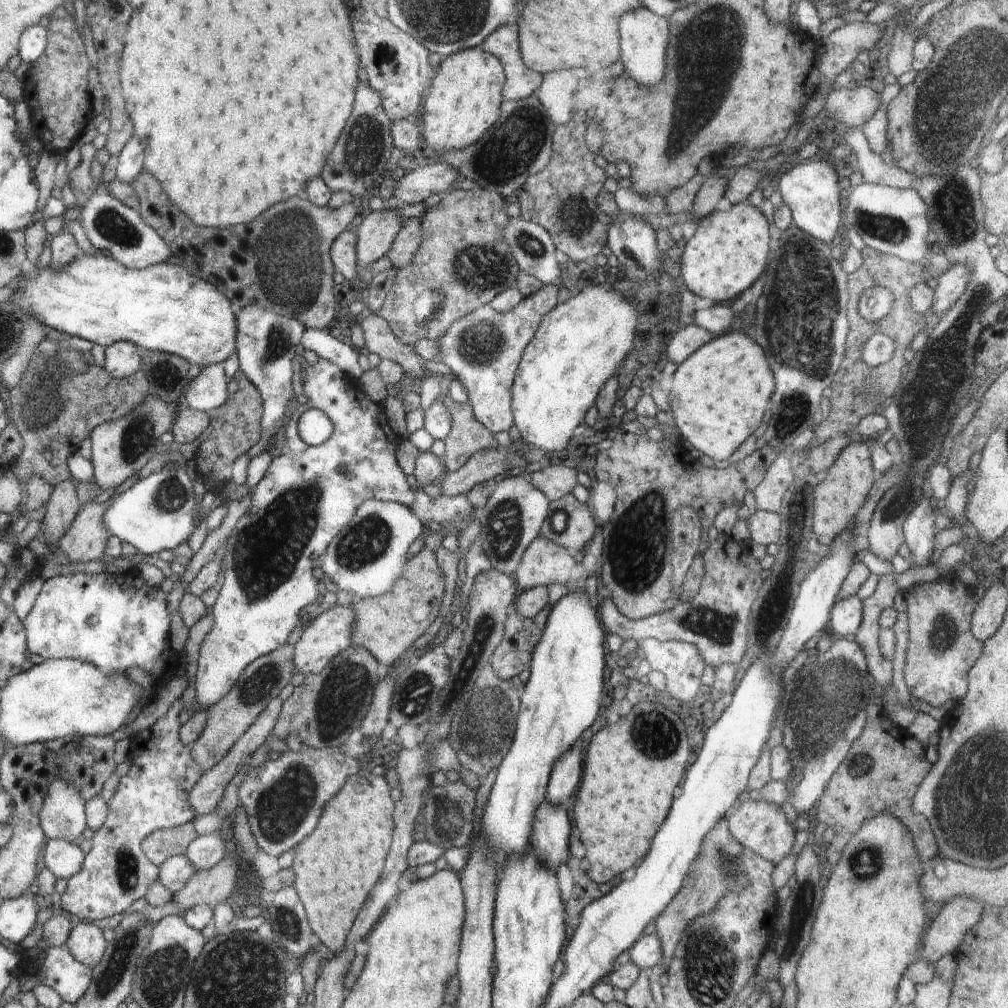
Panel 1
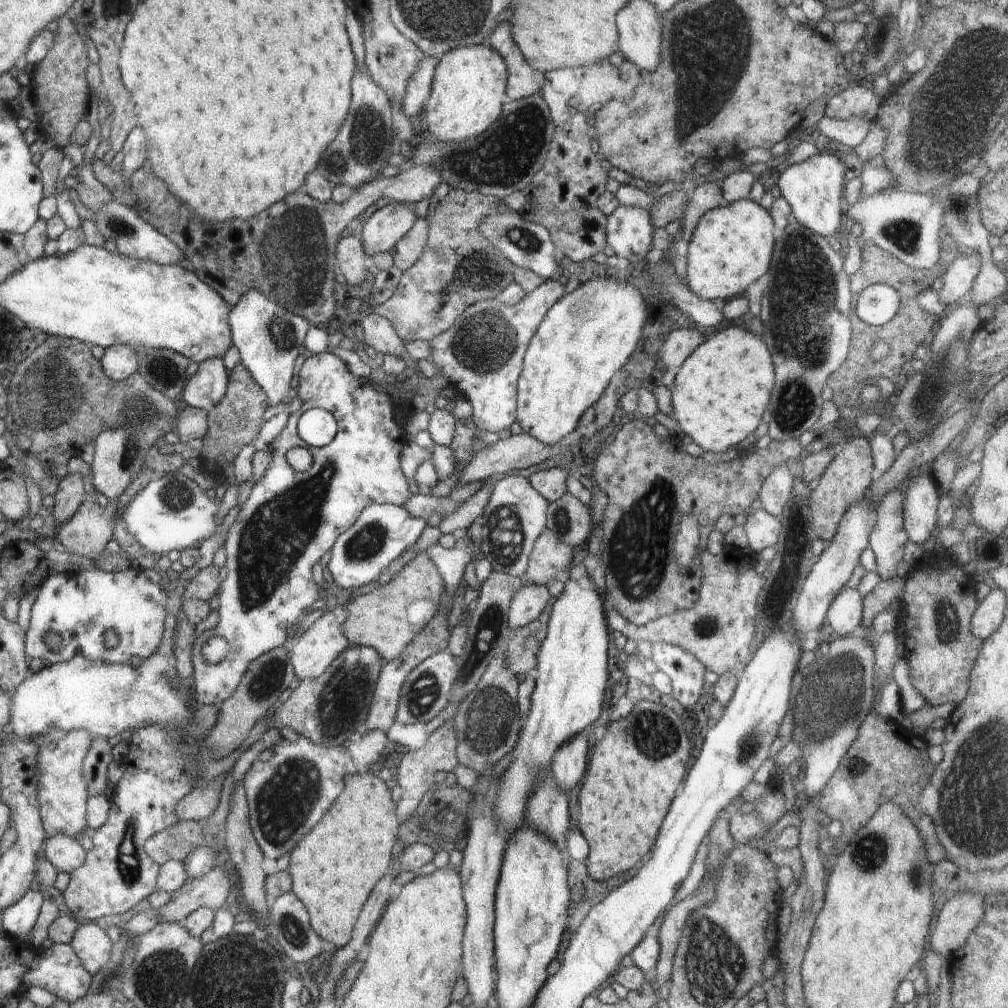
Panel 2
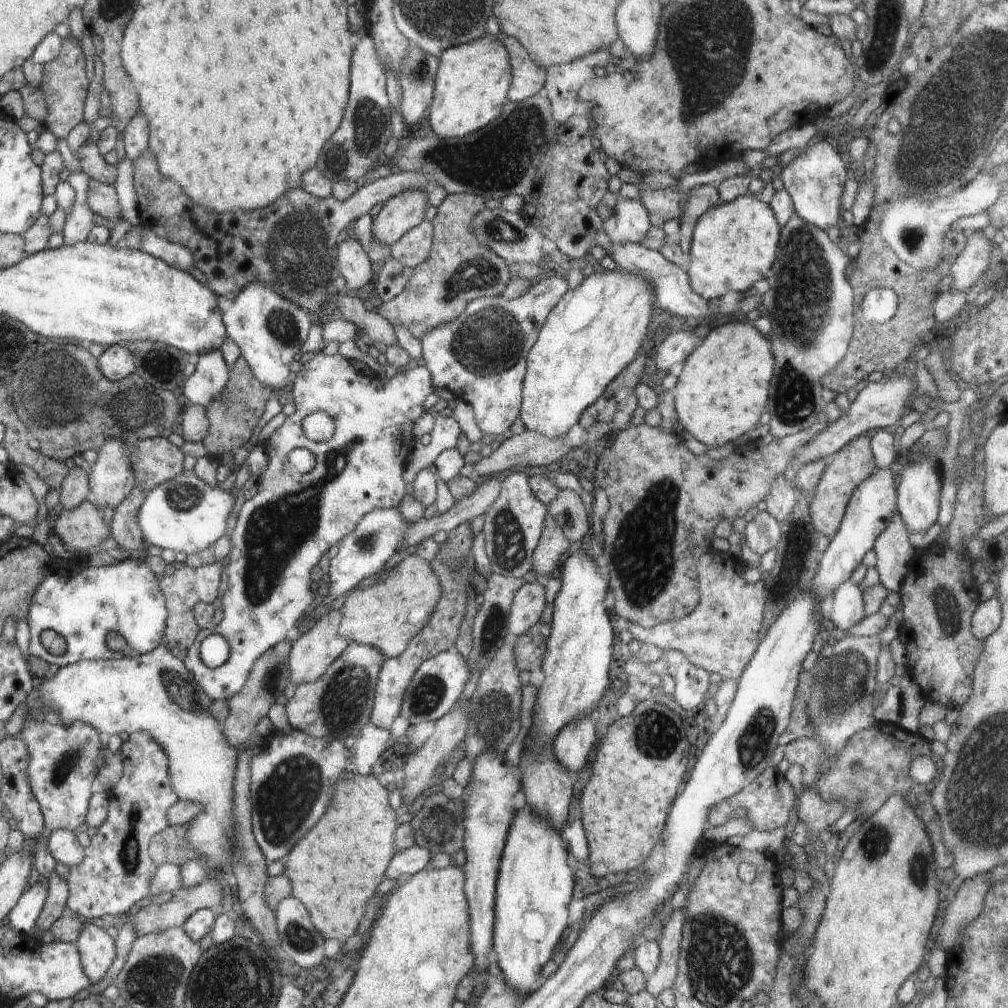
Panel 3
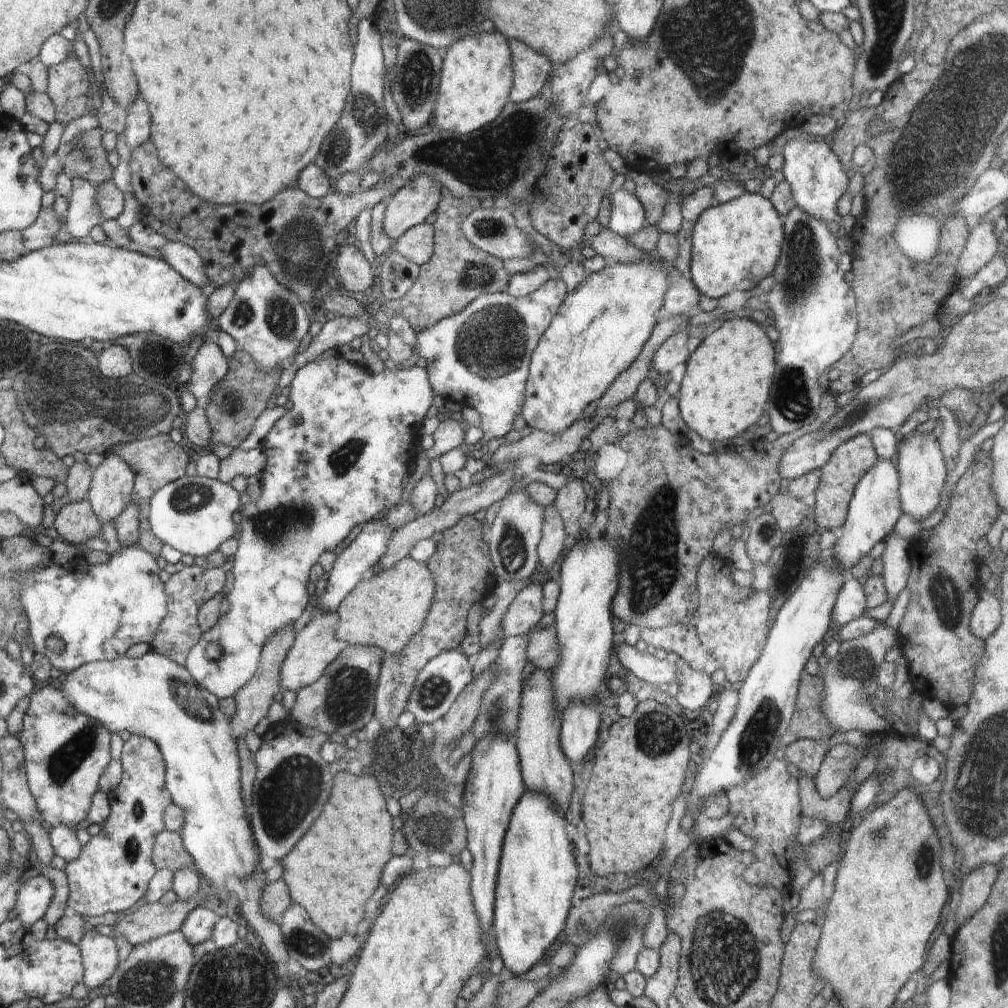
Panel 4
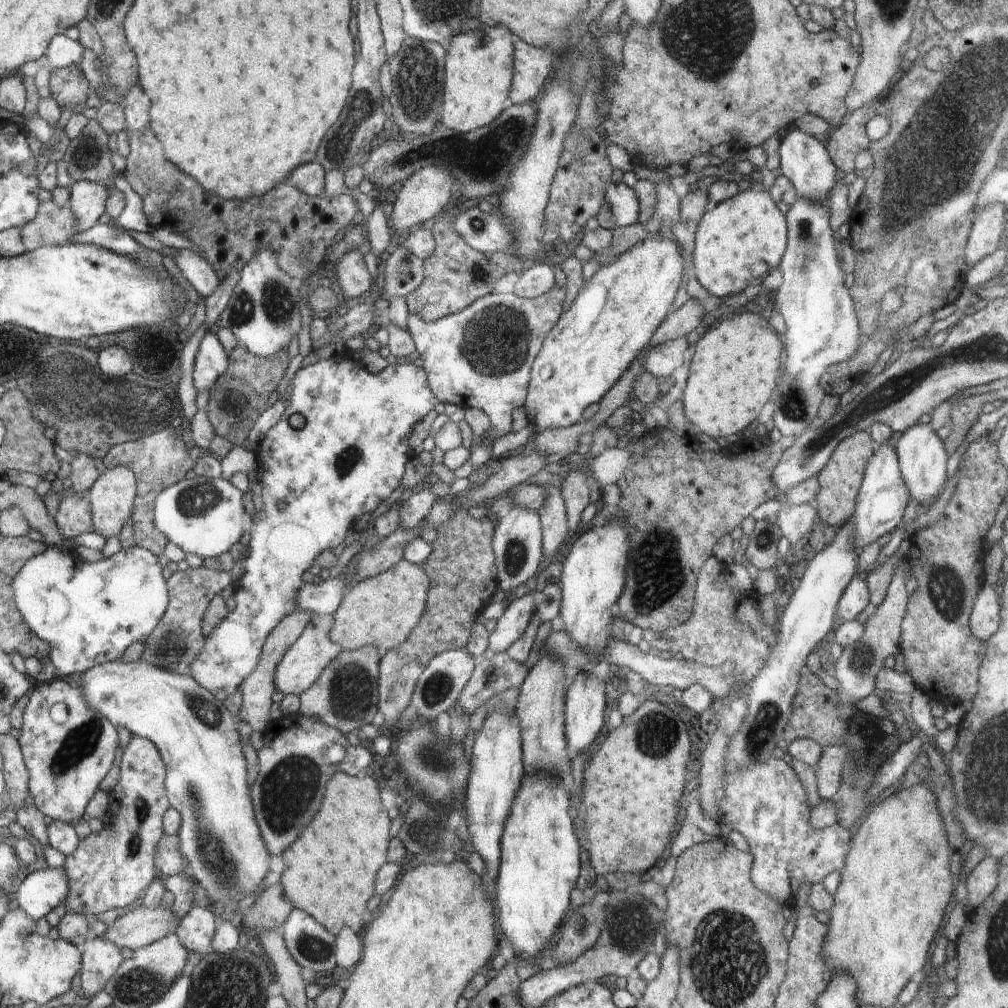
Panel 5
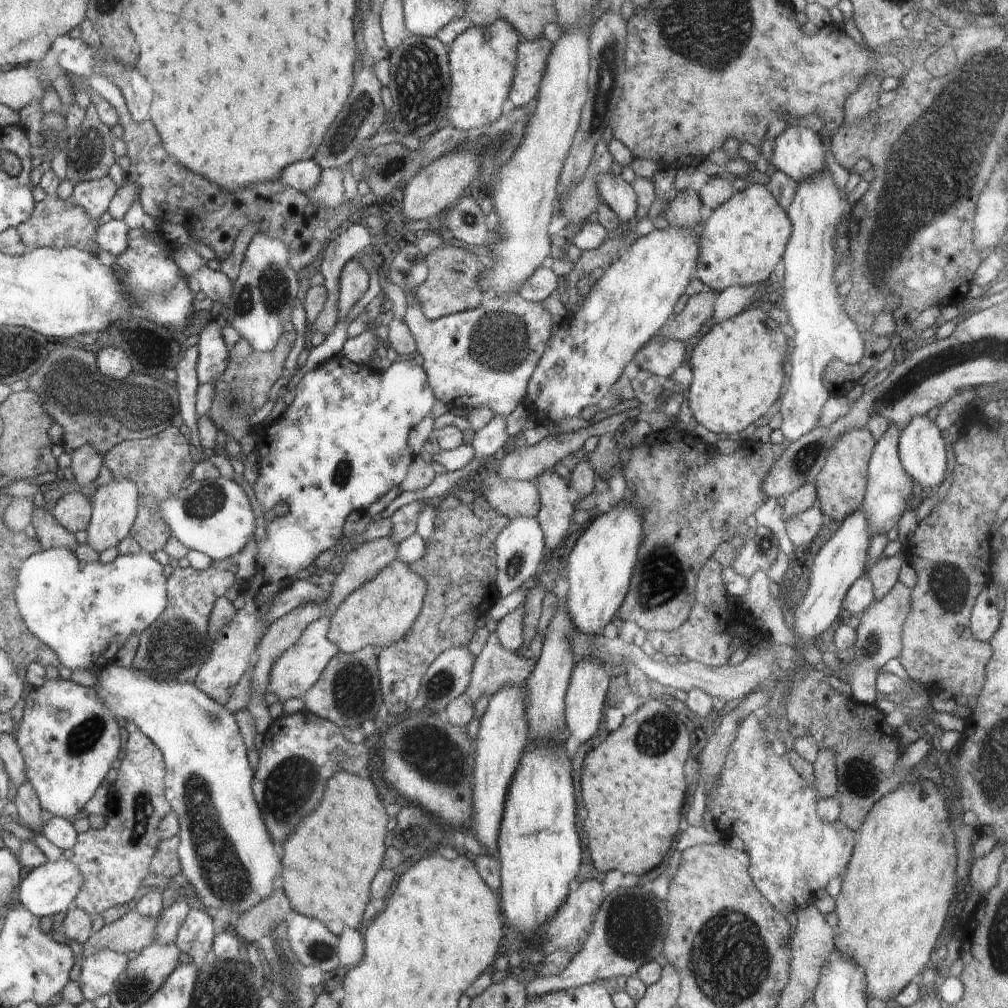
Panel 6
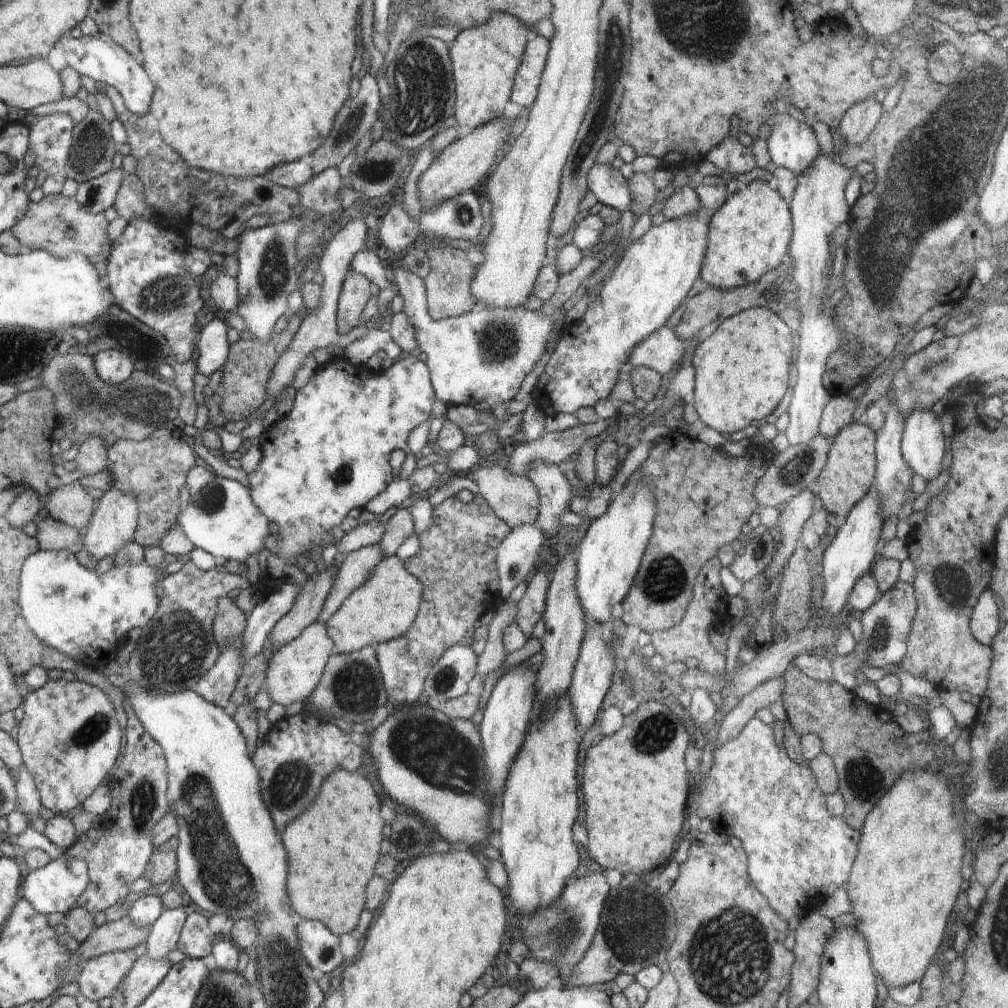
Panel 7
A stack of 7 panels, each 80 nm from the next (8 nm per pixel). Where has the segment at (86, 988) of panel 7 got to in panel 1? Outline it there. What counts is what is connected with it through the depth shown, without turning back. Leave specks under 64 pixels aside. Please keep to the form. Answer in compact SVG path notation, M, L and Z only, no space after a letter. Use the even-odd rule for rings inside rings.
M93 923L74 924L64 945L81 963L91 967L92 970L103 960L107 952L102 930Z

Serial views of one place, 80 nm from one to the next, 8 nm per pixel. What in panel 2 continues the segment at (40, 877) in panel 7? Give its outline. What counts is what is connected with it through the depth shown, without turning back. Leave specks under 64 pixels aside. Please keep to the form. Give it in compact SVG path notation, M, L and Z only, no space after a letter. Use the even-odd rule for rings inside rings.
M30 890L26 894L2 913L2 929L6 936L25 939L32 928L34 928L41 906L43 905L43 895L40 891Z

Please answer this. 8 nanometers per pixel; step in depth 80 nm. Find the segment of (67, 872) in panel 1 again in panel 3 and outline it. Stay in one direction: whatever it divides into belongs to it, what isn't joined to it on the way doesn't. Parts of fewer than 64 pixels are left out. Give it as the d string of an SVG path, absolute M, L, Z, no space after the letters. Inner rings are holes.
M68 829L52 831L47 847L57 863L73 867L83 861L85 848L78 842L74 831Z

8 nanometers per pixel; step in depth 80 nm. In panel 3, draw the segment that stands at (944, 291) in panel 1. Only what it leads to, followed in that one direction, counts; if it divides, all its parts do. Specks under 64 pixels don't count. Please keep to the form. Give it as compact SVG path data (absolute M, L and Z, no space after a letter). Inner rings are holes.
M978 228L968 233L965 249L949 267L952 288L950 291L965 291L982 276L988 268L995 244Z

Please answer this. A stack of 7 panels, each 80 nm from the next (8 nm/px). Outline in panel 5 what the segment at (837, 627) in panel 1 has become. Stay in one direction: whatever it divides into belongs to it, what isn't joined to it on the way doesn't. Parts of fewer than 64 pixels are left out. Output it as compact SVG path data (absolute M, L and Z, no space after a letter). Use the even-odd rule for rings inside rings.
M858 574L854 576L838 601L837 607L838 614L842 616L844 621L852 621L860 612L871 609L869 590L864 577Z

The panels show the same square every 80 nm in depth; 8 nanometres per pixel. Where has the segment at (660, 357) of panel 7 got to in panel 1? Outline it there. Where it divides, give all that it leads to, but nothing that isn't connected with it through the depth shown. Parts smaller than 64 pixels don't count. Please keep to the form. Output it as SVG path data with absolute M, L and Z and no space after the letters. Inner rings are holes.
M696 324L686 326L670 338L668 352L666 352L668 361L677 365L682 364L686 358L689 358L713 338L714 336L706 328L701 328Z

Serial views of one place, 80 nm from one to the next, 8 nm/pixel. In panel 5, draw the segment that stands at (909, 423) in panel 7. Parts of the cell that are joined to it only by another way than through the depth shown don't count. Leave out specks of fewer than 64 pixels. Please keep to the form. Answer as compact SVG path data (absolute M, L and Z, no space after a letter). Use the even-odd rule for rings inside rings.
M929 422L916 423L901 434L895 448L897 449L899 469L910 495L918 500L919 507L932 502L946 482L948 458L943 440L936 435L936 431L930 427Z

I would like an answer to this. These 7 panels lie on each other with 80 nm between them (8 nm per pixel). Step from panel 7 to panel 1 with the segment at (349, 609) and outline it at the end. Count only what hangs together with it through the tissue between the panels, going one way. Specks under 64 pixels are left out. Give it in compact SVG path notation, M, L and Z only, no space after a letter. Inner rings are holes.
M424 547L412 559L406 561L400 576L392 588L377 597L356 598L351 604L355 611L351 641L367 648L380 664L392 666L407 651L412 643L432 624L440 610L445 592L445 574L434 551Z

